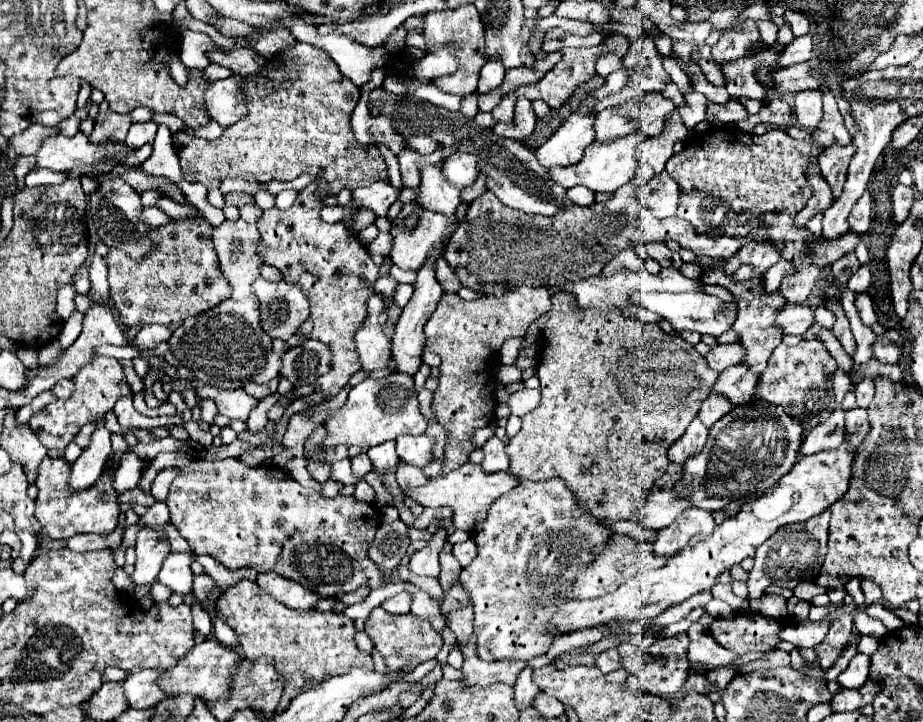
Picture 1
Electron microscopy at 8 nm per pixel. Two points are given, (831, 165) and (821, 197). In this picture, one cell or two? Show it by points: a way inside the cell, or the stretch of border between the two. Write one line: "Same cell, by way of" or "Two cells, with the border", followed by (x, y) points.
Two cells, with the border (818, 157), (819, 167), (821, 168), (821, 175), (826, 179), (826, 182), (830, 185), (830, 188), (832, 189), (833, 201)

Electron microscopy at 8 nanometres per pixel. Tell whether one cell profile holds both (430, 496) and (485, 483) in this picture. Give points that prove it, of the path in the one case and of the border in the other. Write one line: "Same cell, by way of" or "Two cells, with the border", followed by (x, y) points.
Same cell, by way of (457, 490)

